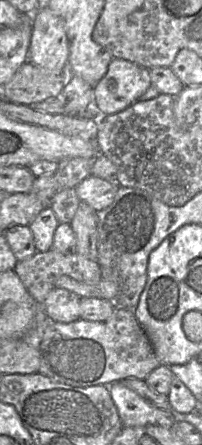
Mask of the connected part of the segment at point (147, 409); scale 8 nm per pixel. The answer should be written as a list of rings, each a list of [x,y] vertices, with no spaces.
[[[121,382],[109,385],[109,393],[124,427],[159,425],[173,428],[178,420],[179,416],[171,409],[163,410],[151,405]]]

